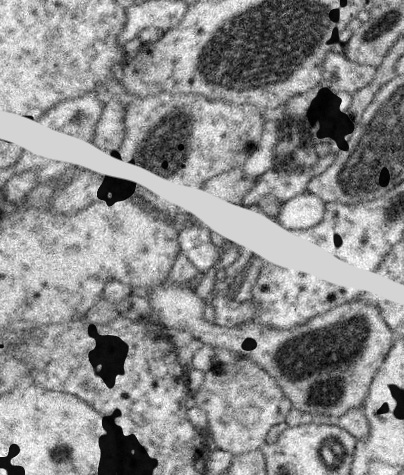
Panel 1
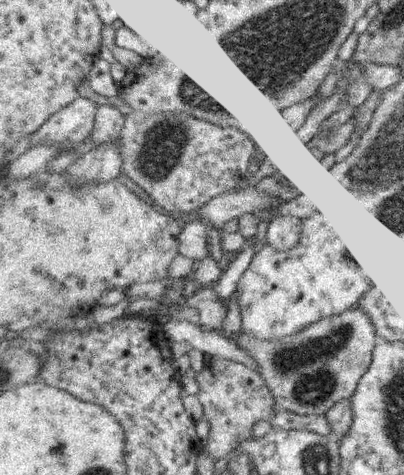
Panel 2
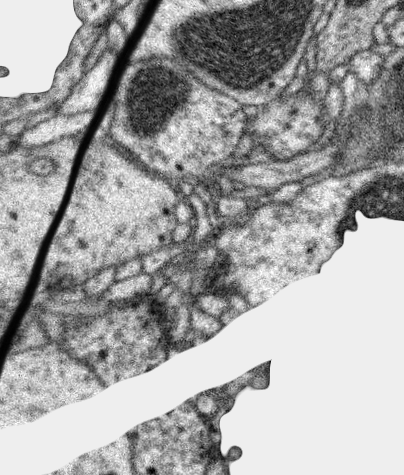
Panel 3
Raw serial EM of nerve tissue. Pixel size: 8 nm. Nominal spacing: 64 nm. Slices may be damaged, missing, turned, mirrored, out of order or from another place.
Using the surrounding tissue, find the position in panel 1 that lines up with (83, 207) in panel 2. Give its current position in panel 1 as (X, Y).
(82, 215)

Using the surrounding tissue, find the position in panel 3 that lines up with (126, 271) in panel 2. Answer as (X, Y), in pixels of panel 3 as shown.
(120, 241)

